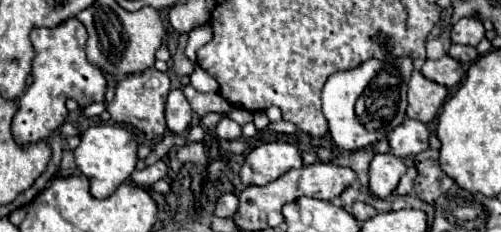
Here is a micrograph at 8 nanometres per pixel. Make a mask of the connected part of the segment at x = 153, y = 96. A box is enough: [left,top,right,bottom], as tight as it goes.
[107,68,171,140]

